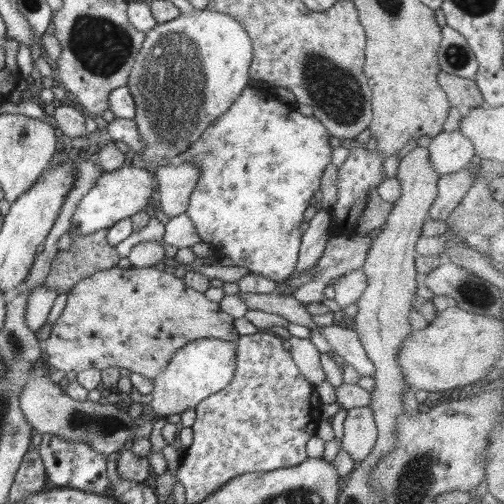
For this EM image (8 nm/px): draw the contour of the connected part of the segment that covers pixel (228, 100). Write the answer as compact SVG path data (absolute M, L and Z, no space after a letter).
M194 10L146 32L127 82L136 105L133 119L143 140L142 160L158 167L166 165L166 161L178 160L178 155L190 148L211 121L221 117L249 85L252 59L253 46L248 33L233 17L220 12Z

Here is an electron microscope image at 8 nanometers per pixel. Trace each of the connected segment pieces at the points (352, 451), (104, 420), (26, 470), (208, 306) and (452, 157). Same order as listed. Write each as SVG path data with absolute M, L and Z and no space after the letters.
M369 406L350 408L344 420L341 448L358 463L371 453L377 438L378 430L372 409Z
M39 367L30 374L30 379L24 383L22 393L18 394L18 402L26 421L34 432L42 435L48 433L64 440L79 440L90 444L96 452L108 456L121 450L123 444L131 438L150 438L153 430L153 418L130 418L126 409L118 408L110 403L102 405L94 402L78 402L68 397L63 384L54 384L50 376Z
M35 447L24 455L9 493L10 503L24 500L50 488L42 457Z
M118 265L112 268L95 272L93 275L87 276L82 280L79 280L67 293L67 301L65 309L63 310L61 317L51 326L51 334L42 341L42 352L44 353L44 361L49 364L50 367L54 367L57 371L70 372L82 372L82 370L98 369L100 371L108 368L118 368L125 373L135 372L138 375L146 377L154 381L158 377L158 372L162 372L162 369L166 369L166 365L170 363L170 359L174 357L174 353L178 349L184 347L186 343L198 339L220 339L227 341L235 341L238 337L238 331L234 328L233 316L230 316L227 312L224 312L218 303L210 301L203 292L198 292L189 286L184 284L181 278L178 278L174 273L168 273L166 271L160 271L152 267L148 268L119 268Z
M459 130L442 131L431 140L427 149L430 163L439 176L468 169L477 158L472 142Z

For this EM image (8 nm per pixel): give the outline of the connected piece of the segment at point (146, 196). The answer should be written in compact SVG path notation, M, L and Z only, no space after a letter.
M124 166L113 171L104 171L90 192L81 198L78 208L72 215L72 225L76 224L80 235L89 235L102 229L107 230L113 224L126 218L131 218L137 212L142 212L153 200L152 192L156 189L155 174L146 169Z

